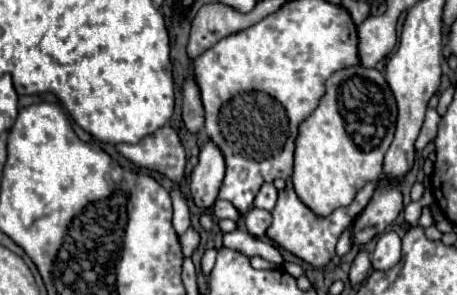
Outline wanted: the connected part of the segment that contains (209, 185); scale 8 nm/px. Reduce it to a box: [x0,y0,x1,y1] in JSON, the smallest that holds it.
[190,143,224,211]

